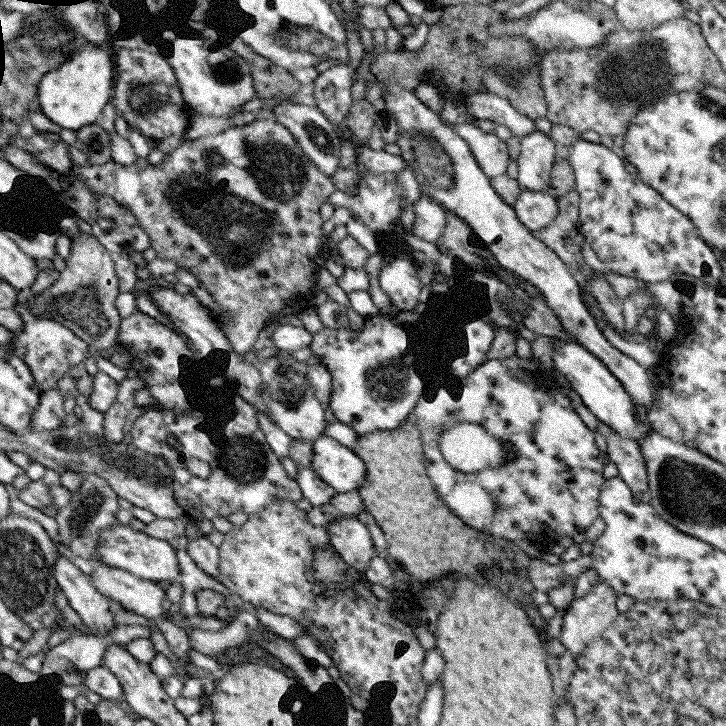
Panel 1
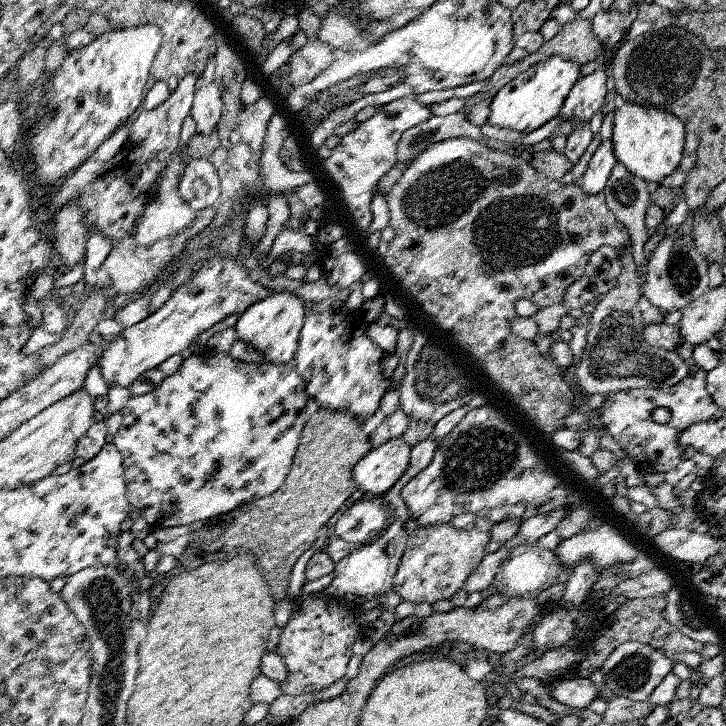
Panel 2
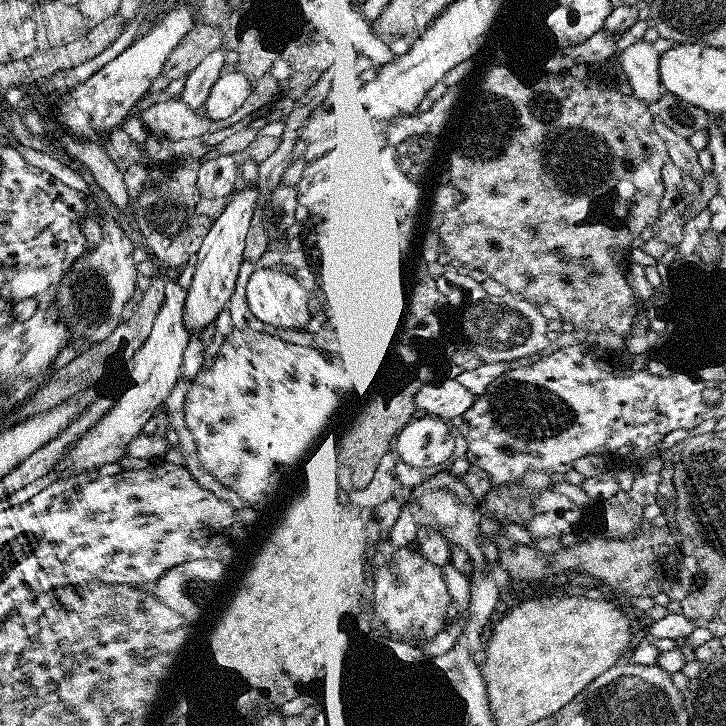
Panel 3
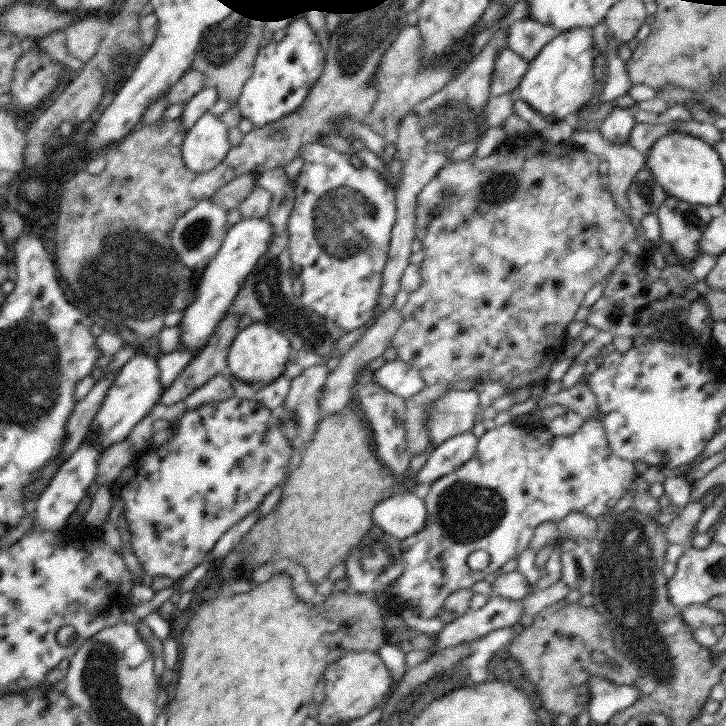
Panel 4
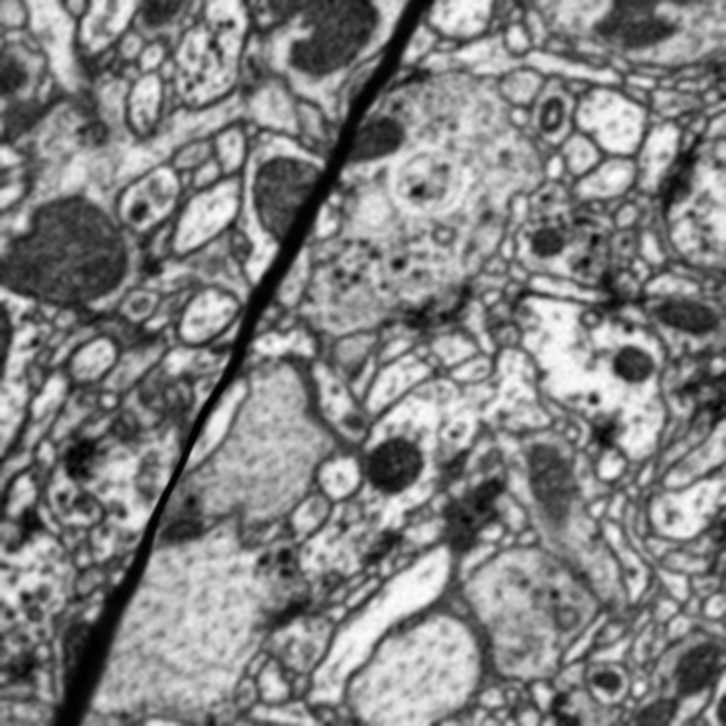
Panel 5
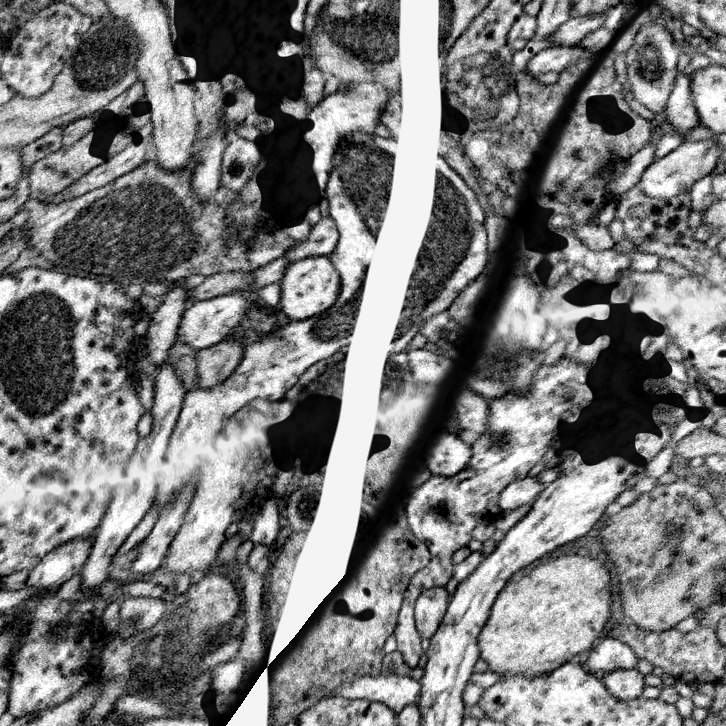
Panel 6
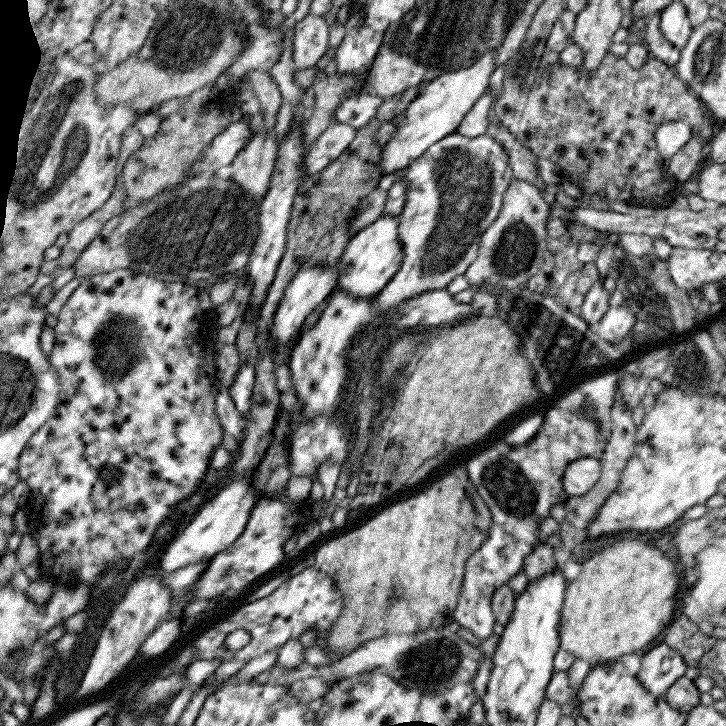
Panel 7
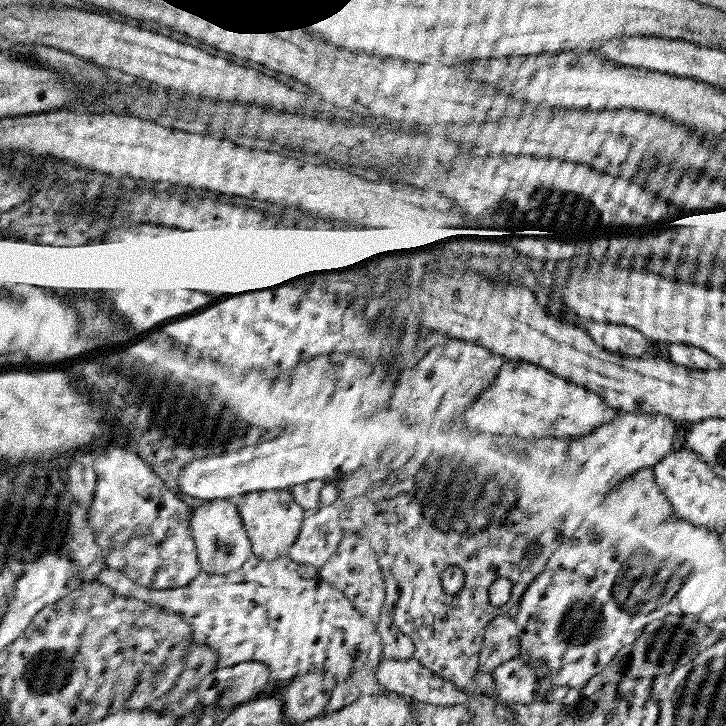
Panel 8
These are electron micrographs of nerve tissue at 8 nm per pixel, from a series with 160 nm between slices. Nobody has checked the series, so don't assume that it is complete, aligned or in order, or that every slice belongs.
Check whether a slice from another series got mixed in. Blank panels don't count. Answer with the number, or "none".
8

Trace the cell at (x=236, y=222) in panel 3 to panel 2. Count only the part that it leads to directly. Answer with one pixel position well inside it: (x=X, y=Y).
(x=222, y=289)

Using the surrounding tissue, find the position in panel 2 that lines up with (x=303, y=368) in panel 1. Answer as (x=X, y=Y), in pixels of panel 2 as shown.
(x=426, y=353)

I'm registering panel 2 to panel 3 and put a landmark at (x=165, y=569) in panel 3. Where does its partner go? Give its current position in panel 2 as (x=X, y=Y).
(x=62, y=579)

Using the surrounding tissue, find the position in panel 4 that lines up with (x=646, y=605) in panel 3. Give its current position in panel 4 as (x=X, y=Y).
(x=546, y=710)

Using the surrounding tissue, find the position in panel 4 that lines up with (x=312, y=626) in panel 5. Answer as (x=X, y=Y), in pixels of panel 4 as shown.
(x=380, y=671)

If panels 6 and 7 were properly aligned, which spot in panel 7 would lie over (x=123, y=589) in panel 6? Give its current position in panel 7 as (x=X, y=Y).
(x=183, y=587)

